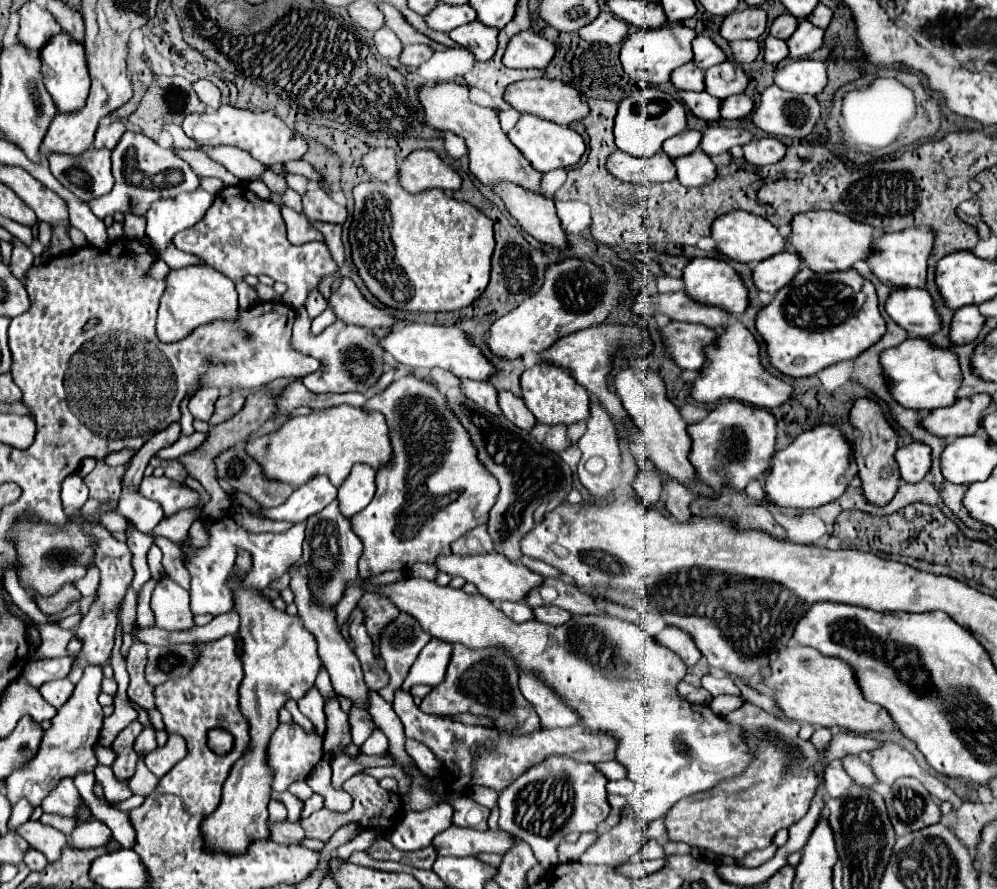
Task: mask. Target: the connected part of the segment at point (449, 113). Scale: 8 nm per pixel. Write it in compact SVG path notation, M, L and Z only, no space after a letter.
M439 82L433 86L419 86L417 100L423 106L423 122L437 132L453 132L461 136L469 148L469 170L485 184L493 186L495 180L515 182L527 190L541 192L541 174L531 168L525 156L509 142L507 134L501 130L497 112L491 108L483 108L469 100L469 88L455 82Z

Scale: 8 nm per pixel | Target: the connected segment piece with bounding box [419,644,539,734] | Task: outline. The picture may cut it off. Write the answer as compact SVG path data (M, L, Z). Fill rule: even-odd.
M455 644L447 674L439 686L435 686L421 702L421 710L427 714L483 714L495 720L495 726L511 734L527 734L539 730L539 716L533 706L523 698L513 662L497 648L469 650L467 646Z

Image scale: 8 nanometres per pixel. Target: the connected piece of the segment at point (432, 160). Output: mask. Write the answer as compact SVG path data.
M433 150L411 152L399 166L397 178L409 194L419 194L431 188L439 188L443 192L461 188L459 174L447 166Z

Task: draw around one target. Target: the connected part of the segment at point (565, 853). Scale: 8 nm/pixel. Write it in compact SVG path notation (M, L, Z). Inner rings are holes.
M589 832L589 834L581 834L581 838L575 842L575 844L569 844L569 842L561 842L559 848L557 848L557 856L559 856L559 862L577 862L579 856L585 852L585 848L597 838L597 832Z

